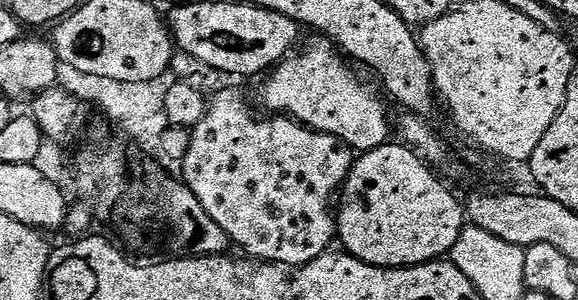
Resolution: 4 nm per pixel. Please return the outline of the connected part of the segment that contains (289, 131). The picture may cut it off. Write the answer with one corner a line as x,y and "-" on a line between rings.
225,89
208,102
205,114
191,129
191,145
179,163
183,183
203,203
203,211
223,227
234,246
250,258
300,267
321,257
335,241
335,213
331,206
355,160
354,150
326,133
316,133
284,115
265,115
260,121
237,89

